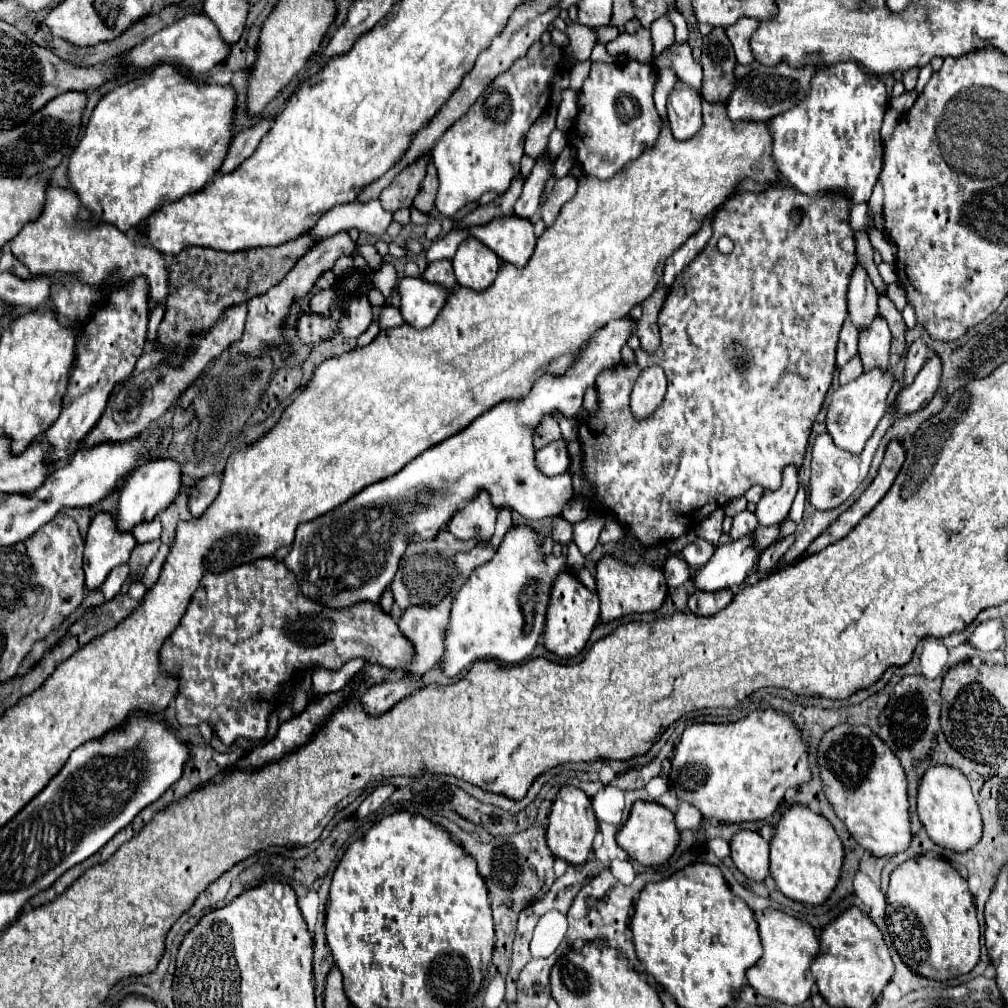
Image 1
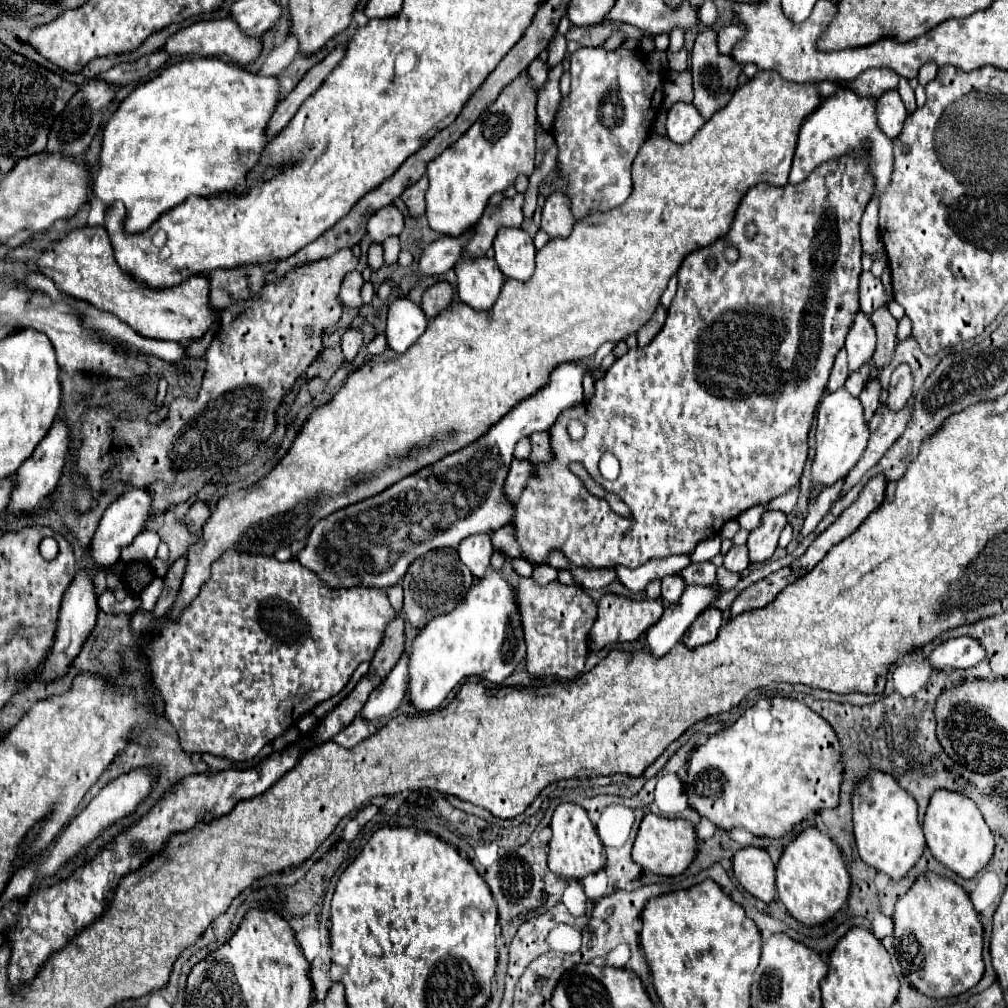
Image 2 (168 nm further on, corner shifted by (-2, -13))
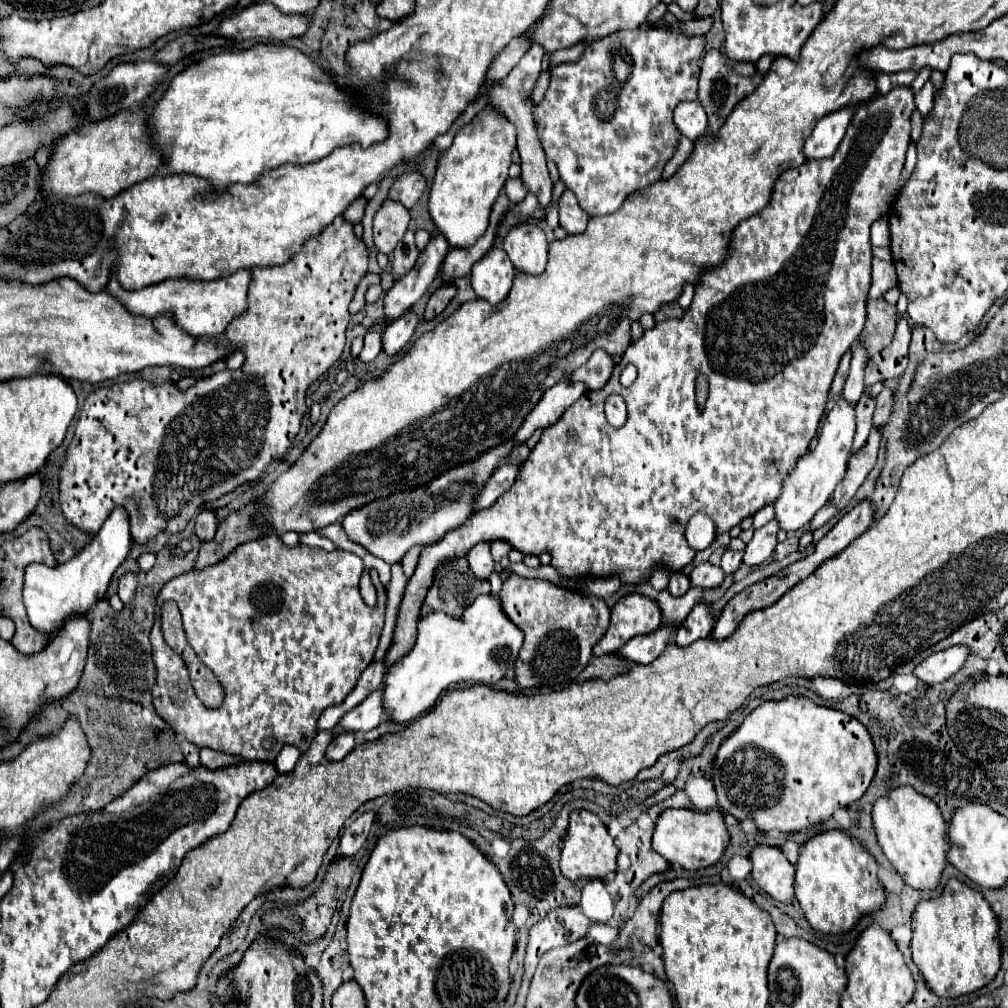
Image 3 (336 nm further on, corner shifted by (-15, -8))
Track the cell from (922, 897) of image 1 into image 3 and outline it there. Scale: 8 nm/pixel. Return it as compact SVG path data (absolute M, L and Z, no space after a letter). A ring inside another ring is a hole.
M951 878L943 894L935 900L923 900L917 904L913 914L913 940L911 940L913 962L921 970L927 986L941 998L957 998L971 994L985 984L989 984L1001 966L1001 942L999 942L999 922L993 914L989 902L981 892L969 888L967 884Z

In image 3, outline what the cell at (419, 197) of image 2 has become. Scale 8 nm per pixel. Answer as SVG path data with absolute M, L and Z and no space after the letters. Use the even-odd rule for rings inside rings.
M409 172L409 174L403 174L401 178L397 178L393 182L387 198L401 202L405 208L411 208L421 198L425 188L427 188L425 178L419 172Z

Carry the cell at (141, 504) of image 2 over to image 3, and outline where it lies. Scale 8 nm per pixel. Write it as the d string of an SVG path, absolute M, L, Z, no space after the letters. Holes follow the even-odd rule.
M115 508L111 516L105 520L103 528L93 536L91 544L77 552L69 562L57 564L53 568L43 564L27 566L23 598L31 626L45 636L55 636L67 620L79 614L87 614L91 606L105 596L113 572L121 566L121 562L127 558L131 550L129 546L131 534L127 512L123 508Z

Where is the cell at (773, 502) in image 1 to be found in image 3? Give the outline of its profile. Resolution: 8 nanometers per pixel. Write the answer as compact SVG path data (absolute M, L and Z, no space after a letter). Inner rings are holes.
M773 520L757 528L743 552L743 564L761 566L763 562L767 562L773 554L773 548L777 546L777 532L779 532L779 526Z

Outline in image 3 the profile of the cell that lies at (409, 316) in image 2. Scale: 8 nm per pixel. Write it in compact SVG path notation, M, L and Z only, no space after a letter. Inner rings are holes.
M407 312L403 318L391 320L381 334L383 352L387 356L395 356L411 340L415 326L417 326L417 316L413 312Z

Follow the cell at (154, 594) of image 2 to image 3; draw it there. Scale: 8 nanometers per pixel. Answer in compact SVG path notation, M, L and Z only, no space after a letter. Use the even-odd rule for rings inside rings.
M267 534L259 540L237 546L227 558L219 560L207 570L191 570L171 578L157 596L155 624L151 630L153 660L157 680L151 690L157 714L185 740L197 748L211 748L217 752L241 756L241 760L273 762L283 746L295 746L301 752L317 734L317 720L325 708L341 706L345 696L355 688L361 672L373 662L375 648L381 638L385 620L385 586L375 570L369 570L371 582L377 590L377 604L367 606L359 592L359 580L365 564L359 556L345 550L321 550L303 544L287 546L279 536ZM163 600L175 600L181 612L183 628L189 646L199 660L215 674L225 690L225 700L219 708L207 708L197 698L183 658L163 640L161 634L161 606ZM273 734L277 744L273 750L261 746L263 738Z

